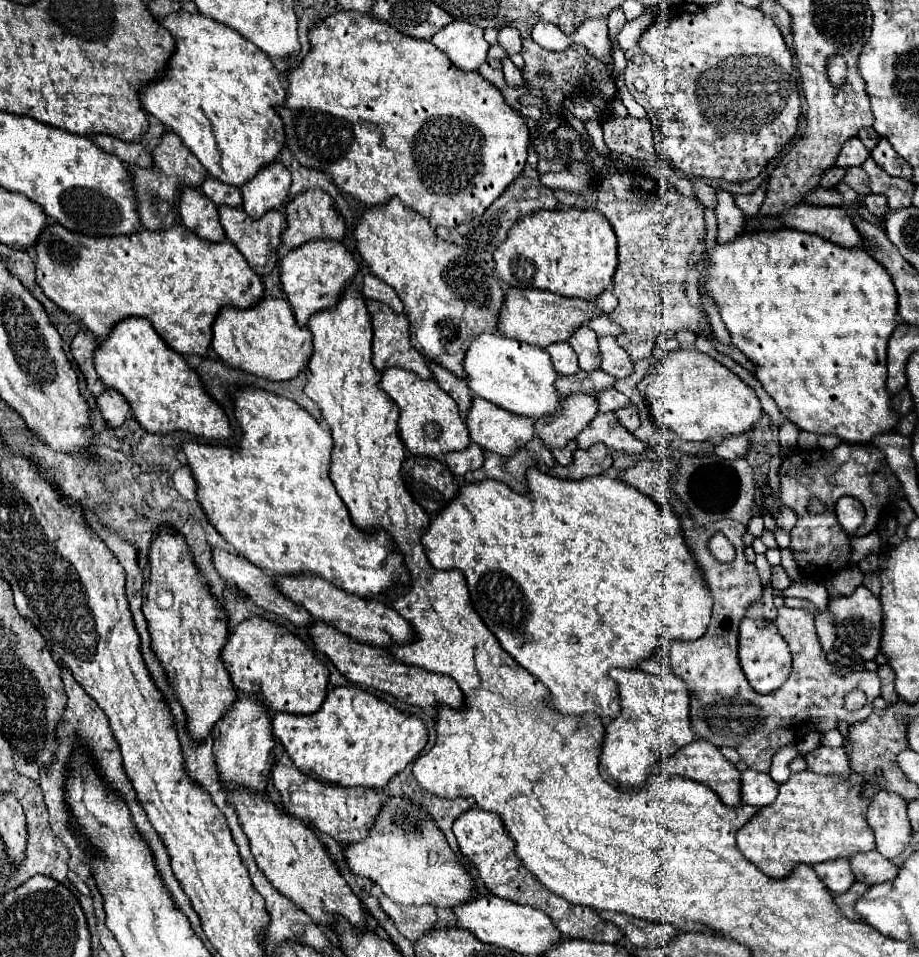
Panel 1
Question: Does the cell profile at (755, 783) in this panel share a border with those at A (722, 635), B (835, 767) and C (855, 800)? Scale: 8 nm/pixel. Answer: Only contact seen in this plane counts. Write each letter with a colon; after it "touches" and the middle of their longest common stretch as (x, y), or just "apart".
A: touches (758, 771)
B: apart
C: touches (777, 793)

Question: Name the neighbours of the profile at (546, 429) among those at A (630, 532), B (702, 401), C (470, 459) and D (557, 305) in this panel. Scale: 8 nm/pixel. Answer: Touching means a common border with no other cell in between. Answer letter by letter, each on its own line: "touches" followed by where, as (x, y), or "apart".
A: apart
B: apart
C: apart
D: apart

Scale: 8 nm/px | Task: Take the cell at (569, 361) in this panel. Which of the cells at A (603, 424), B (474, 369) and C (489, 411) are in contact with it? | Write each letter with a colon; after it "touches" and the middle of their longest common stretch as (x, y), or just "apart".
A: apart
B: touches (551, 361)
C: apart

